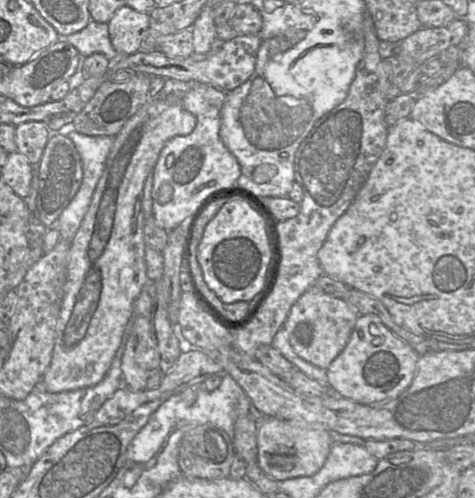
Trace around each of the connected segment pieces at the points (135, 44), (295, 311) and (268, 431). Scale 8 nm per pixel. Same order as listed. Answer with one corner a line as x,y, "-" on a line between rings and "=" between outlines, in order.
124,5
108,22
109,38
120,56
135,54
143,48
149,29
150,16
=
310,287
293,304
283,327
296,354
326,370
346,347
358,317
359,313
343,298
=
273,416
258,419
257,462
276,481
316,474
324,465
333,444
327,430
305,429

